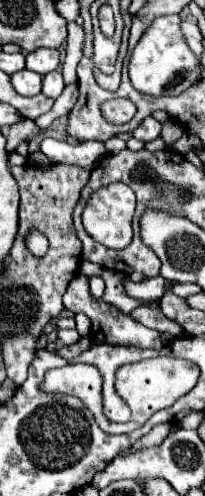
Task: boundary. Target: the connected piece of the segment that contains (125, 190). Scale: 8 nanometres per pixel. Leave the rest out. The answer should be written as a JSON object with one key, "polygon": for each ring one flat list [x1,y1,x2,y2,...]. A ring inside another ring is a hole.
{"polygon":[[109,184,91,196,83,212,83,224,89,236,93,236,103,246,125,248,125,244,133,240,133,230,131,230,133,212,135,212,135,192,125,184]]}

